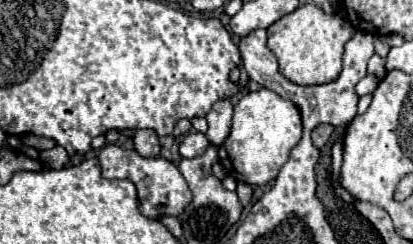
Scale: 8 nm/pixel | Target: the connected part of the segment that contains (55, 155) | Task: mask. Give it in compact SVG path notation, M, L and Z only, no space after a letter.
M54 146L52 150L46 150L46 152L40 152L40 162L46 166L46 168L54 168L54 170L60 170L68 164L68 154L64 148L60 146Z

